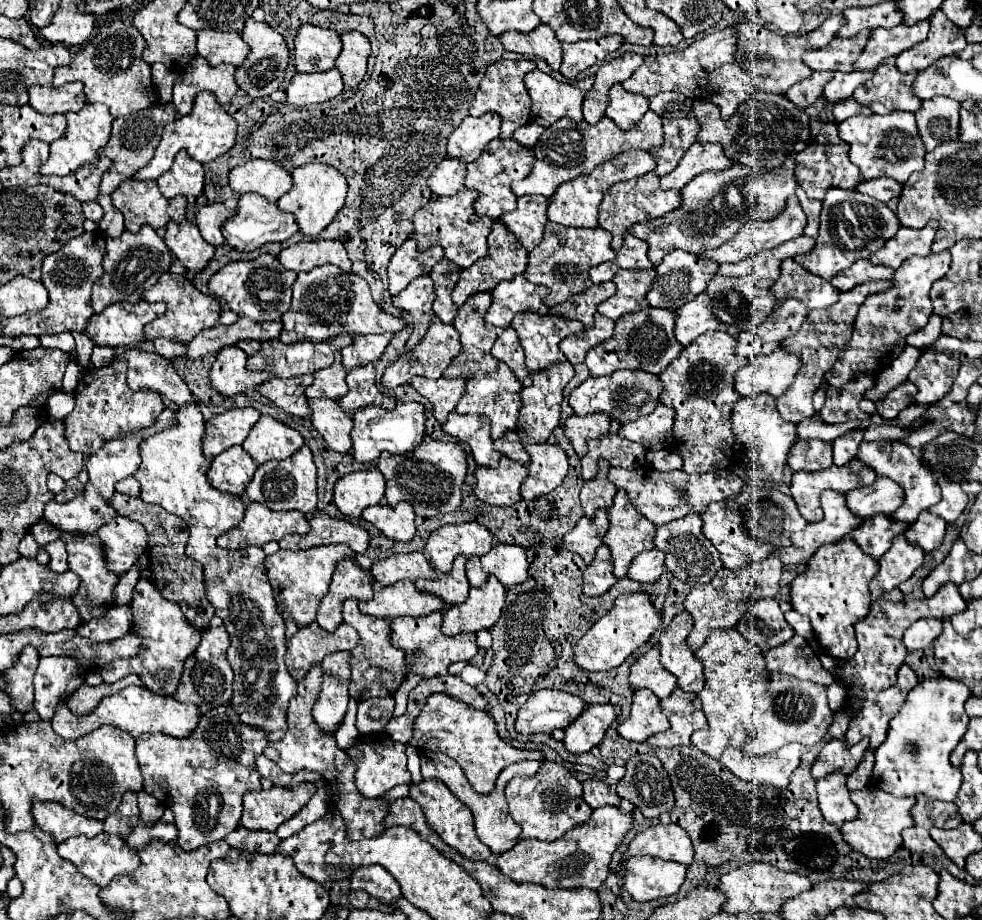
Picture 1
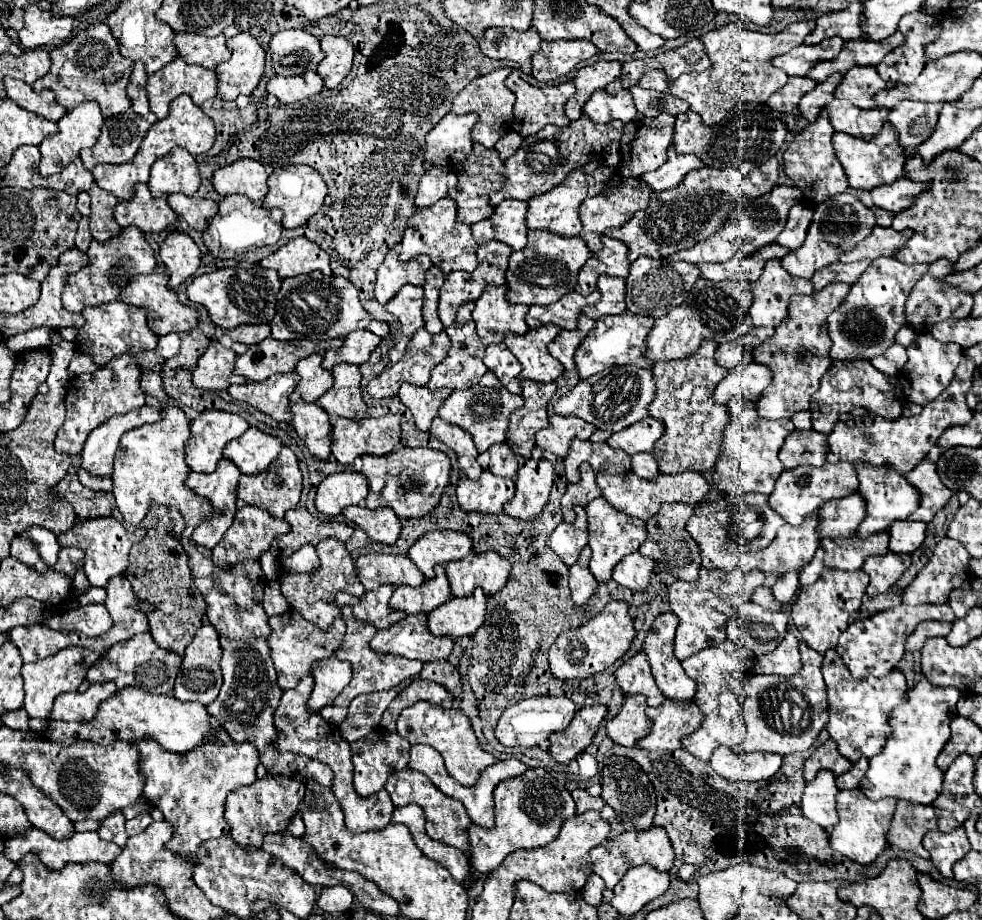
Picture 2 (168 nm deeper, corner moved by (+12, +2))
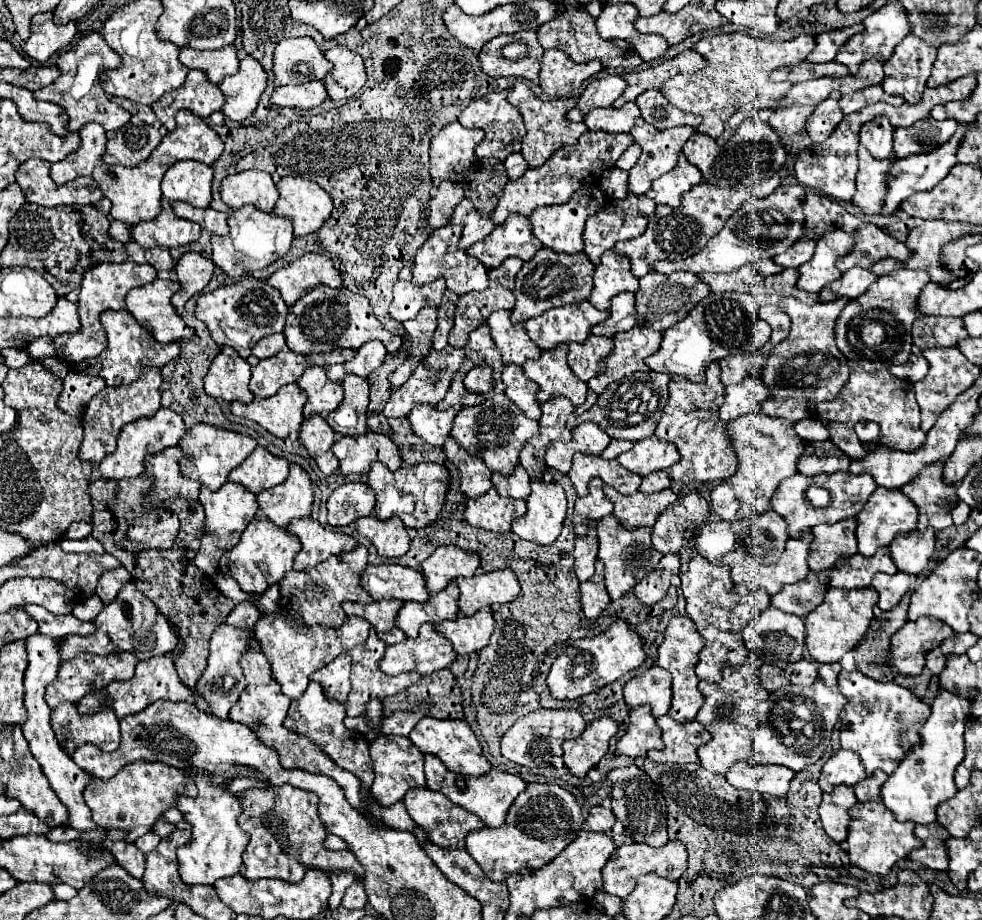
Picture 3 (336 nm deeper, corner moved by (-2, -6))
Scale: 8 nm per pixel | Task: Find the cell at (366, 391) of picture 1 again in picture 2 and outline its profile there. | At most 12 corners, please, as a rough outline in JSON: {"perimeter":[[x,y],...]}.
{"perimeter":[[333,367],[333,387],[317,401],[337,417],[361,419],[361,371]]}

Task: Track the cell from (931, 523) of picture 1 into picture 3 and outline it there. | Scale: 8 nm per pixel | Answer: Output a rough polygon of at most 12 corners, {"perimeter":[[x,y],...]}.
{"perimeter":[[935,529],[901,533],[889,545],[899,571],[919,575]]}

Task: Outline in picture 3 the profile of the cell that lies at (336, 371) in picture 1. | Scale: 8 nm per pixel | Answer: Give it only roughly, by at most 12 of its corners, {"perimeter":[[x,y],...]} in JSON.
{"perimeter":[[309,367],[297,385],[307,391],[305,419],[325,415],[343,399],[341,383]]}

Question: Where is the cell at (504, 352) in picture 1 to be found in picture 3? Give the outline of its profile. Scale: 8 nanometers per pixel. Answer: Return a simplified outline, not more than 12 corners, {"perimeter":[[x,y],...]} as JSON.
{"perimeter":[[517,365],[501,373],[505,393],[529,417],[539,419],[537,385]]}

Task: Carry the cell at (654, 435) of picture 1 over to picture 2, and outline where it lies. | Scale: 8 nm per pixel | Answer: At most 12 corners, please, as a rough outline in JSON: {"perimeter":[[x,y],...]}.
{"perimeter":[[647,417],[607,443],[627,455],[653,451],[661,421]]}

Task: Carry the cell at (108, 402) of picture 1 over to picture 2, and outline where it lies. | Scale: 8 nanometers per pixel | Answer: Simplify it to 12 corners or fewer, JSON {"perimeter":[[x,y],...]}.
{"perimeter":[[125,353],[69,381],[55,449],[81,453],[113,415],[145,405]]}

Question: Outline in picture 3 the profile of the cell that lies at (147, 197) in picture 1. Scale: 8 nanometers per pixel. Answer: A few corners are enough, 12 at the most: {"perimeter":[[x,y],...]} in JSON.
{"perimeter":[[167,199],[155,219],[133,227],[141,247],[187,245],[199,239],[197,223],[177,217]]}

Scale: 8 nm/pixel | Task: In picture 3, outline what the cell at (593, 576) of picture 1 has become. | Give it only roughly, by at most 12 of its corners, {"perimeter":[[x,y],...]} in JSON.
{"perimeter":[[595,561],[595,573],[581,583],[583,613],[597,619],[609,605],[603,583],[603,563]]}

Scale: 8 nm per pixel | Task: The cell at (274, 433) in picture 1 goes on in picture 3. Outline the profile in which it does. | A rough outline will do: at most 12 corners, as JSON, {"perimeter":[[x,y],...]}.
{"perimeter":[[257,447],[229,475],[255,495],[287,479],[289,461]]}

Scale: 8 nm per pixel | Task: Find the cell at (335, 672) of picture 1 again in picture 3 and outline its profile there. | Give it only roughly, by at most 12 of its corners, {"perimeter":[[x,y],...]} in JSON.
{"perimeter":[[343,653],[317,669],[311,681],[333,701],[347,703],[351,657]]}

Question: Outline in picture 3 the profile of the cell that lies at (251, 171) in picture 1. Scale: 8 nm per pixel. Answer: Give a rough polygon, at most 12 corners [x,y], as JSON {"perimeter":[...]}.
{"perimeter":[[243,171],[221,181],[221,199],[273,211],[279,193],[269,173]]}

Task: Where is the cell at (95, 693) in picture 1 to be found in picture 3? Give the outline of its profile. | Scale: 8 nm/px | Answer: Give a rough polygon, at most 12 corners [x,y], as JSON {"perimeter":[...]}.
{"perimeter":[[63,703],[51,725],[67,753],[85,741],[119,747],[119,719],[109,705],[83,717]]}

